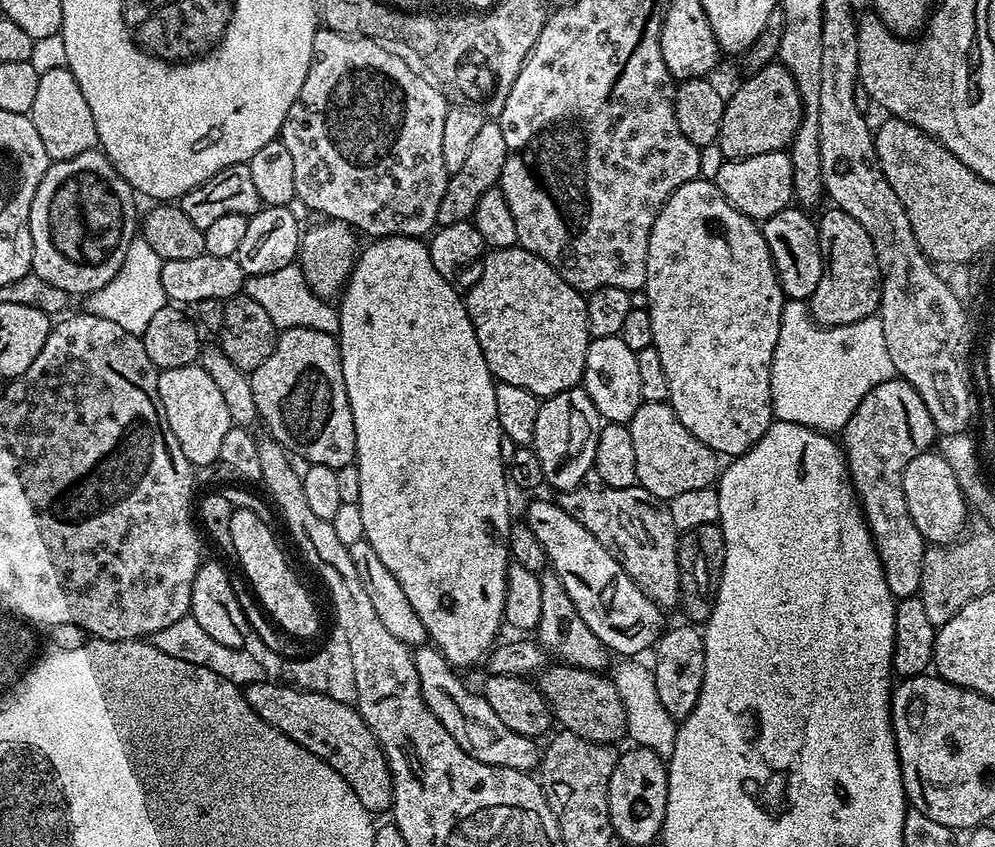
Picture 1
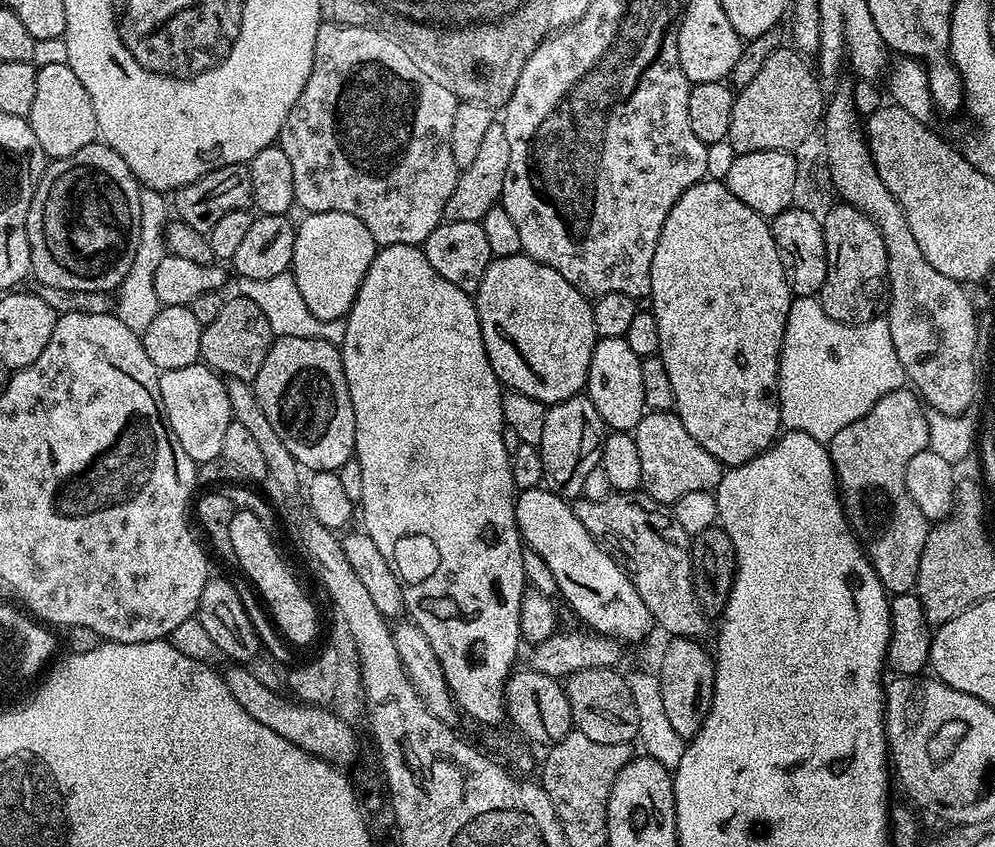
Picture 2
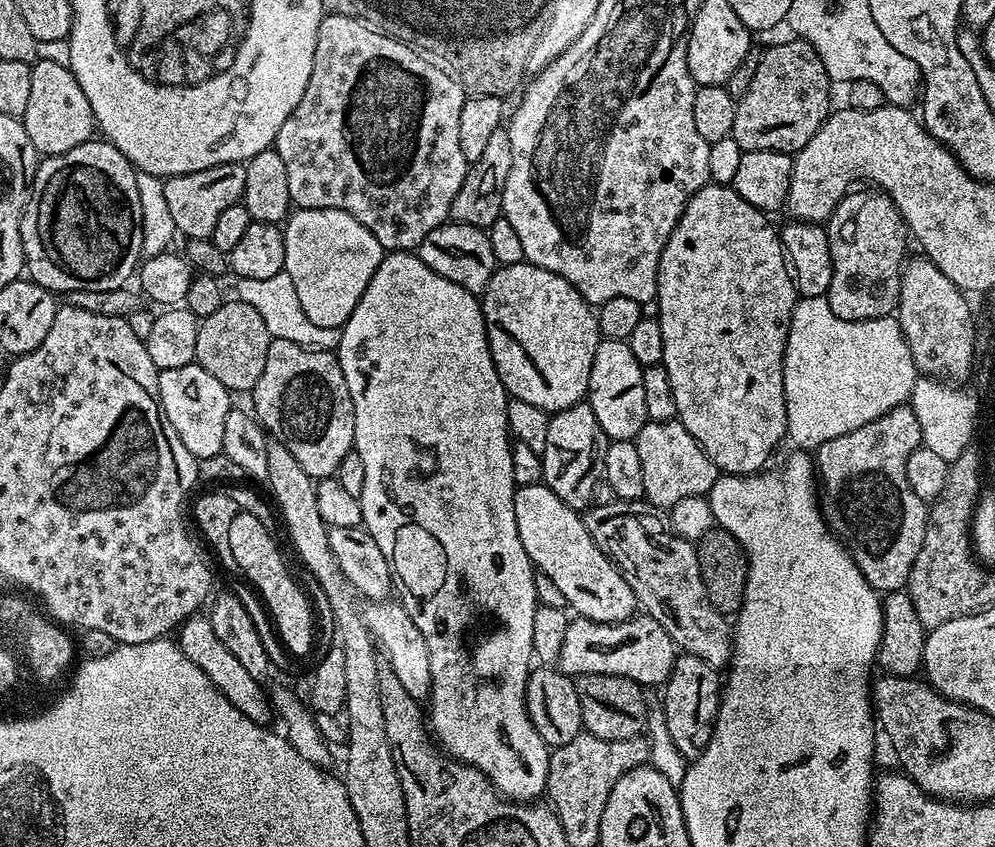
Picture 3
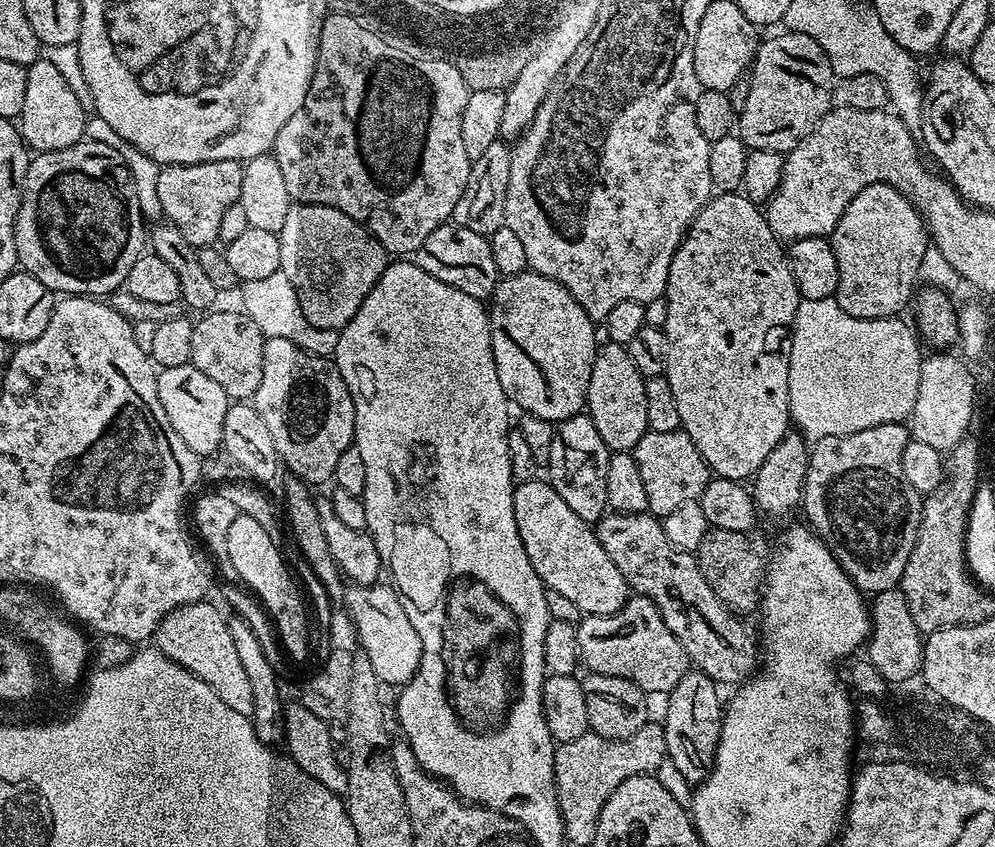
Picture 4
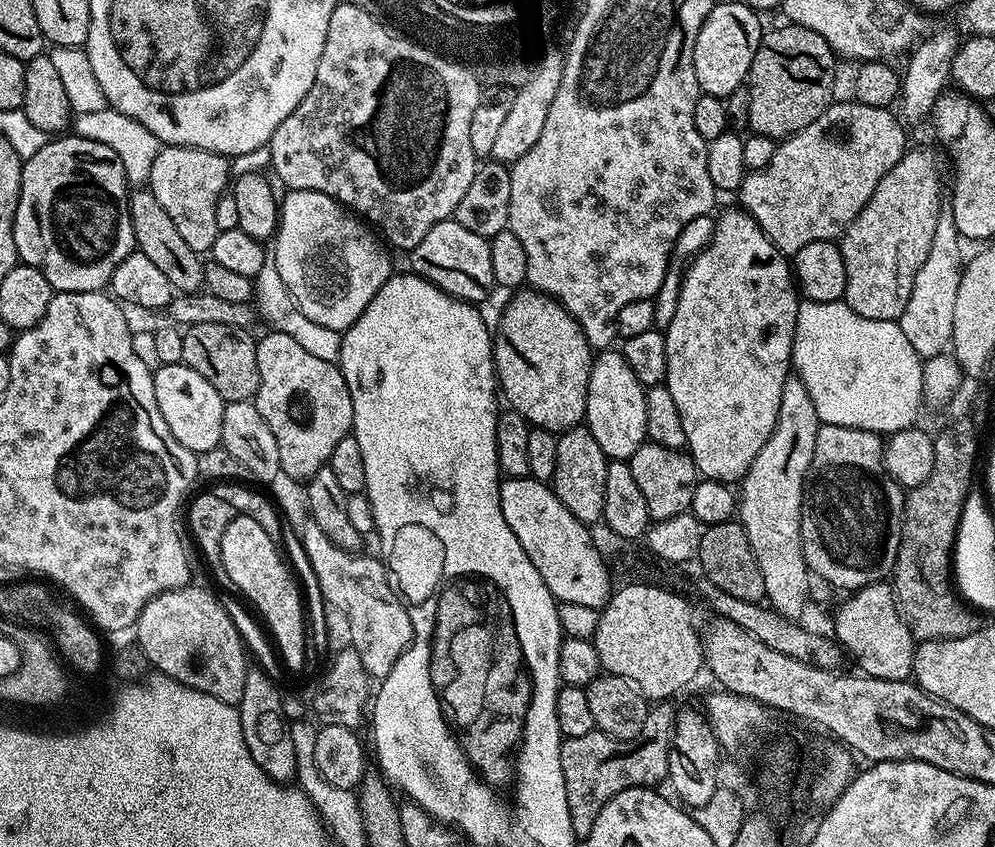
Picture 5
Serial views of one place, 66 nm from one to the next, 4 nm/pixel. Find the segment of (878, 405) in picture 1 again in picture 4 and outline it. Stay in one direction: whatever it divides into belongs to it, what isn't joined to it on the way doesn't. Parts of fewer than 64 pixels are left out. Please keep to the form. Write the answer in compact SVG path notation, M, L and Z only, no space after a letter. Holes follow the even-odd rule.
M907 423L870 426L869 429L842 437L824 437L811 445L808 454L802 493L803 519L864 594L885 592L897 587L902 570L906 570L910 550L914 550L920 529L922 496L905 482L902 474L902 450L906 450L909 439Z

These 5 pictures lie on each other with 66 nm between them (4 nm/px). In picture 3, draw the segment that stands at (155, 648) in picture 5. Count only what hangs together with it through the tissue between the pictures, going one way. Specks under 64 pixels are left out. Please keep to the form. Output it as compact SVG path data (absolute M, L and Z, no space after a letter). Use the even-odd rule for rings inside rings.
M197 614L185 620L178 629L178 643L182 654L186 654L186 658L190 658L190 662L194 662L194 666L198 666L198 670L202 670L202 674L206 674L210 682L214 682L214 686L226 698L226 702L230 702L230 706L242 710L242 714L246 714L246 718L250 718L256 724L269 723L270 701L267 691L262 687L261 681L250 678L242 662L238 662L238 658L234 658L234 654L230 654L230 650L222 646L207 615Z

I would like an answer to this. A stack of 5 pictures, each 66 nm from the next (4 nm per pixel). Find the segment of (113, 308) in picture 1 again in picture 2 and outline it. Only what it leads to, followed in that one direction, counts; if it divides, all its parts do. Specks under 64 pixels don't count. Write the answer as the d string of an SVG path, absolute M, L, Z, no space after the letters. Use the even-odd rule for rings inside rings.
M141 187L140 190L140 220L138 247L134 254L134 263L131 264L126 278L116 292L116 315L125 322L130 330L137 335L142 333L152 323L152 319L162 305L154 291L154 273L162 258L168 255L164 240L164 230L170 220L170 200L165 193L156 192L152 188ZM169 212L169 216L168 216Z

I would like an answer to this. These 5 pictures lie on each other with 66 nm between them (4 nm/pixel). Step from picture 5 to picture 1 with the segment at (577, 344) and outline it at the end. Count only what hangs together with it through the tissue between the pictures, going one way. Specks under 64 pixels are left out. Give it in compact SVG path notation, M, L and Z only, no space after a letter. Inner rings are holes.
M519 246L491 249L483 257L479 278L467 289L466 303L486 366L499 383L522 386L543 398L583 381L590 339L588 301L542 258Z

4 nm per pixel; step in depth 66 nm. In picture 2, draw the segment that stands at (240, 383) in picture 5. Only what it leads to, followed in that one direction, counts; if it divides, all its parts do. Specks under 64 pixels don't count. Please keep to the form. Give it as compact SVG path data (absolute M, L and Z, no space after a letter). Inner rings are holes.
M232 294L225 299L218 318L203 325L200 355L203 363L221 377L252 382L258 370L262 370L262 362L266 362L266 354L272 349L273 339L270 322L262 310L250 298Z

